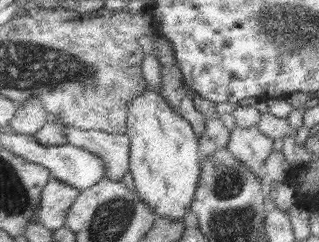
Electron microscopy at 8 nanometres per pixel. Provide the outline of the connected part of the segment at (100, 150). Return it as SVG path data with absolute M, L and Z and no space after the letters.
M61 122L61 128L65 131L65 140L68 145L76 146L80 149L88 150L89 153L93 153L96 157L101 158L103 165L105 166L105 178L109 181L121 181L123 175L129 173L129 139L125 134L107 134L97 130L83 130L75 129L69 125L65 125L65 122Z

